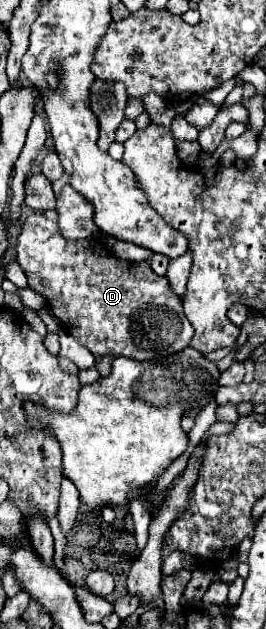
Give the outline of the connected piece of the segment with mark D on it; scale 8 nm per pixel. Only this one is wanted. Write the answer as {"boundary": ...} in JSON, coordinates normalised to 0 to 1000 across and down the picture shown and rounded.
{"boundary":[[[150,337],[98,347],[60,394],[68,420],[105,439],[105,455],[180,477],[188,493],[233,512],[241,525],[353,563],[361,588],[383,601],[414,595],[421,572],[444,566],[504,572],[594,572],[609,566],[692,556],[729,534],[729,521],[707,506],[692,506],[684,474],[662,474],[662,467],[647,467],[632,445],[617,439],[602,442],[594,436],[579,436],[556,417],[451,413],[391,397],[398,394],[383,391],[383,385],[353,378],[248,382],[226,372],[211,353],[180,350]]]}

